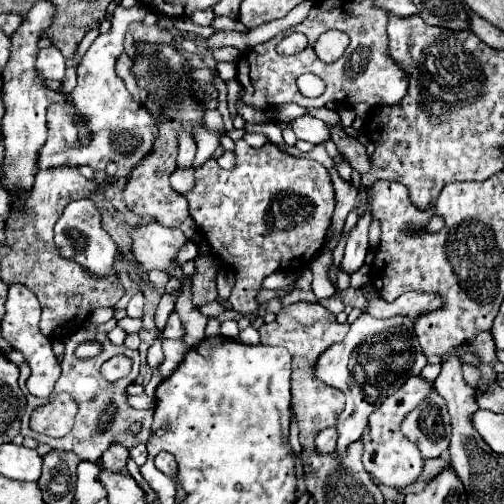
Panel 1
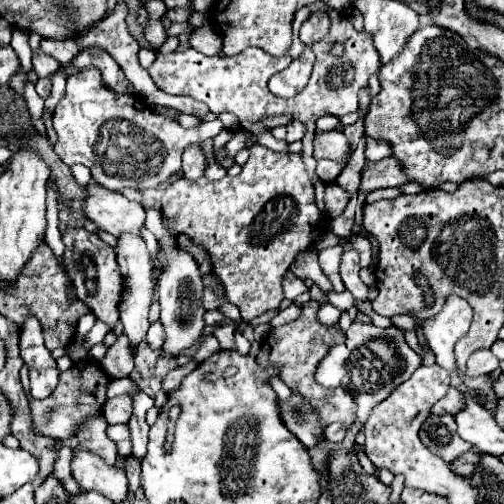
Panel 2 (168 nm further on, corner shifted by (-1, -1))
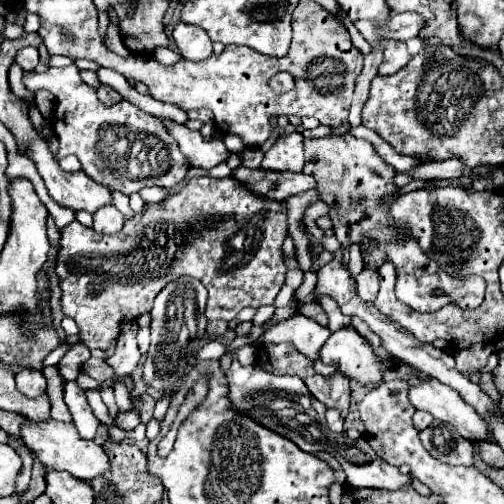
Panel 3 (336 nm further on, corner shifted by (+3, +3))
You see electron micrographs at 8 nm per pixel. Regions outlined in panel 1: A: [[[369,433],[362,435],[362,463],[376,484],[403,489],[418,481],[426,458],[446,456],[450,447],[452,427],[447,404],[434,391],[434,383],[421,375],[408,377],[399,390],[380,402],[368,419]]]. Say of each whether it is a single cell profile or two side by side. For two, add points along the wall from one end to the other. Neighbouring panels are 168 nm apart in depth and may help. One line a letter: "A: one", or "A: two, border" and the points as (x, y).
A: two, border (433, 390), (424, 401), (404, 417), (401, 423), (402, 431), (425, 458)

